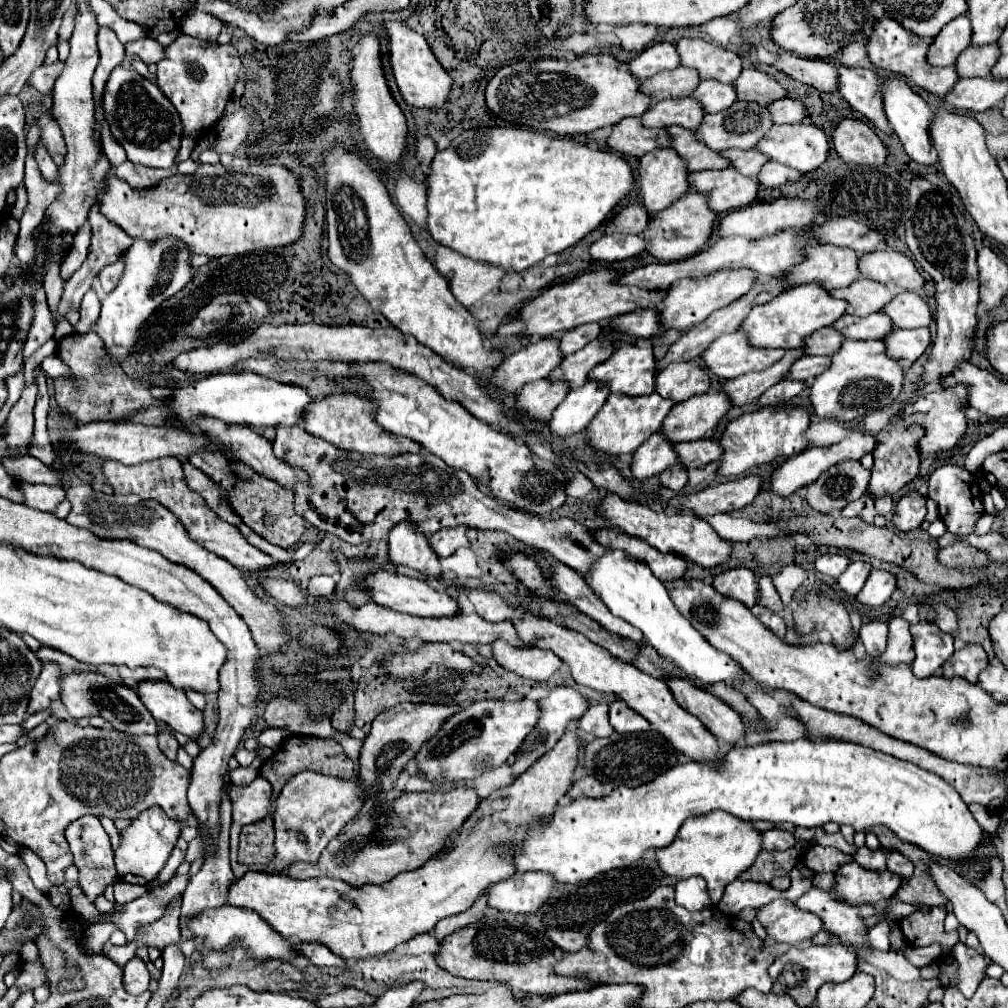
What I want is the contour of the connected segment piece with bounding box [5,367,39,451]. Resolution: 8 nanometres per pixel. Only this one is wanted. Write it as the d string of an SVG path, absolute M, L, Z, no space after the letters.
M35 367L33 383L25 385L19 401L11 407L7 423L5 423L7 443L17 451L23 451L33 437L33 407L35 407L35 395L37 395L37 373L39 373L39 367Z

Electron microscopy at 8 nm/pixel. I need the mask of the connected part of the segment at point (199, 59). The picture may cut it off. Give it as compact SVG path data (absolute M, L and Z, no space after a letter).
M181 35L173 45L167 47L165 61L157 63L157 85L165 93L165 97L175 105L179 117L183 121L183 141L179 147L179 157L175 161L181 163L189 159L195 137L213 129L213 125L223 115L227 101L233 95L233 87L241 73L241 59L233 45L219 45L219 47L203 47L197 39L189 35Z

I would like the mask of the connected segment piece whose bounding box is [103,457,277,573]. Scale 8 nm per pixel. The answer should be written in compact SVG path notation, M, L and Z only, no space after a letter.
M177 457L147 461L143 465L119 465L119 461L105 461L103 473L105 473L109 485L115 489L115 495L135 493L143 499L159 501L161 505L165 505L169 511L173 511L181 519L181 523L187 527L191 539L199 541L205 549L217 553L219 557L225 557L237 569L241 569L245 573L259 573L259 571L265 571L265 569L271 569L277 565L273 557L269 557L261 549L249 545L237 527L221 521L217 517L217 513L207 507L203 497L187 487L185 475L181 469L181 461Z

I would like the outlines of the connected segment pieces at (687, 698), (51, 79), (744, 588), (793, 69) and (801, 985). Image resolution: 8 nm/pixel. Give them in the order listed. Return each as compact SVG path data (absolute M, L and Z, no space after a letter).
M667 677L665 683L671 689L675 701L685 711L695 715L717 739L727 745L737 745L743 739L745 725L741 717L719 697L683 677Z
M57 61L55 65L41 65L41 67L29 77L29 81L31 81L31 85L33 85L39 93L51 95L53 85L55 85L55 81L57 81L57 77L59 77L61 71L63 71L63 63L61 63L61 61Z
M727 569L713 577L713 587L723 593L731 595L733 599L743 601L747 607L753 607L759 599L759 587L757 577L751 569Z
M783 51L777 55L777 61L773 67L785 71L789 77L815 87L823 93L835 93L839 89L837 81L837 69L821 59L801 59L789 51Z
M841 943L809 945L805 949L791 947L787 953L777 957L773 961L773 965L769 967L769 975L773 977L771 993L775 993L775 995L789 995L789 997L793 997L793 1001L799 1007L809 1007L809 1003L815 1001L817 989L823 983L847 981L855 973L855 969L857 969L855 959L857 959L855 949L847 947L847 945L841 945Z

